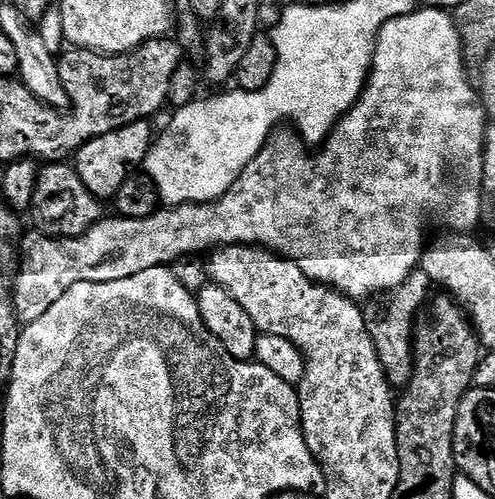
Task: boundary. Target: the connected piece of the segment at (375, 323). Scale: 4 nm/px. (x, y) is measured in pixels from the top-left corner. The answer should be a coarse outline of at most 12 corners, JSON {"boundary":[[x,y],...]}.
{"boundary":[[416,271],[378,309],[366,306],[369,335],[393,387],[415,369],[415,322],[432,296]]}

